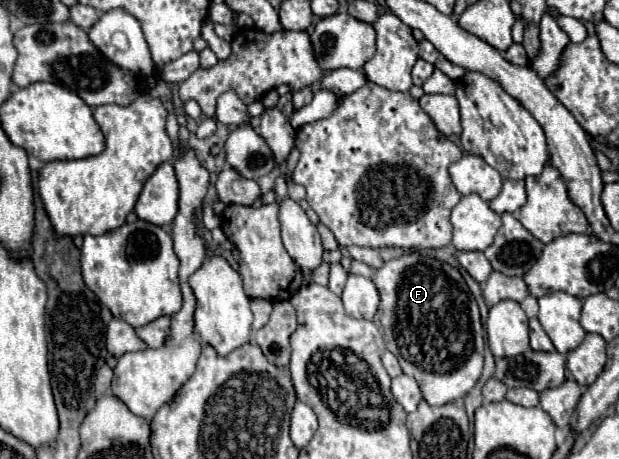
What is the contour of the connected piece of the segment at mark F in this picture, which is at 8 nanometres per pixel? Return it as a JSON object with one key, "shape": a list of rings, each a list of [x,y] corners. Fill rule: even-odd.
{"shape":[[[414,251],[398,259],[384,261],[384,265],[378,267],[374,275],[376,277],[372,277],[372,281],[380,293],[380,307],[374,317],[374,323],[384,333],[386,349],[396,355],[402,371],[418,381],[428,405],[444,405],[462,399],[474,387],[482,373],[484,335],[478,303],[460,271],[444,261]]]}

